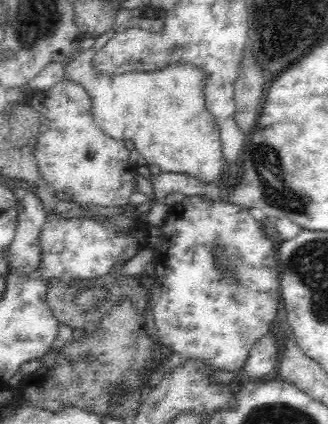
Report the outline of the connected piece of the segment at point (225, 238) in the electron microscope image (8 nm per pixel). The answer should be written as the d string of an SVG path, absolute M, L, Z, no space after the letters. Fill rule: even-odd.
M199 196L179 197L170 205L168 218L161 229L157 250L158 262L164 267L164 276L157 278L151 310L158 328L159 339L166 349L182 355L183 360L198 359L220 371L237 372L244 366L252 347L266 336L275 321L280 319L280 283L274 242L264 233L263 223L250 215L248 208L221 200L204 202ZM214 246L221 246L227 258L236 267L236 280L225 278L217 268Z

